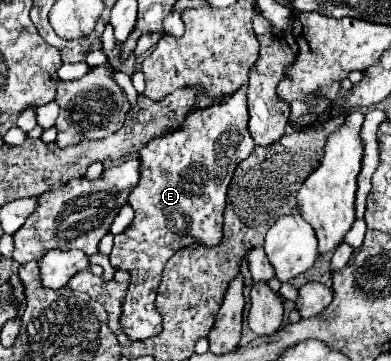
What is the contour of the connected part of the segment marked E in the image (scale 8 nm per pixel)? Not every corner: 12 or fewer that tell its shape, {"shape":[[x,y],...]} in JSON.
{"shape":[[246,91],[140,149],[120,325],[162,331],[166,261],[222,241],[226,189],[254,151]]}

